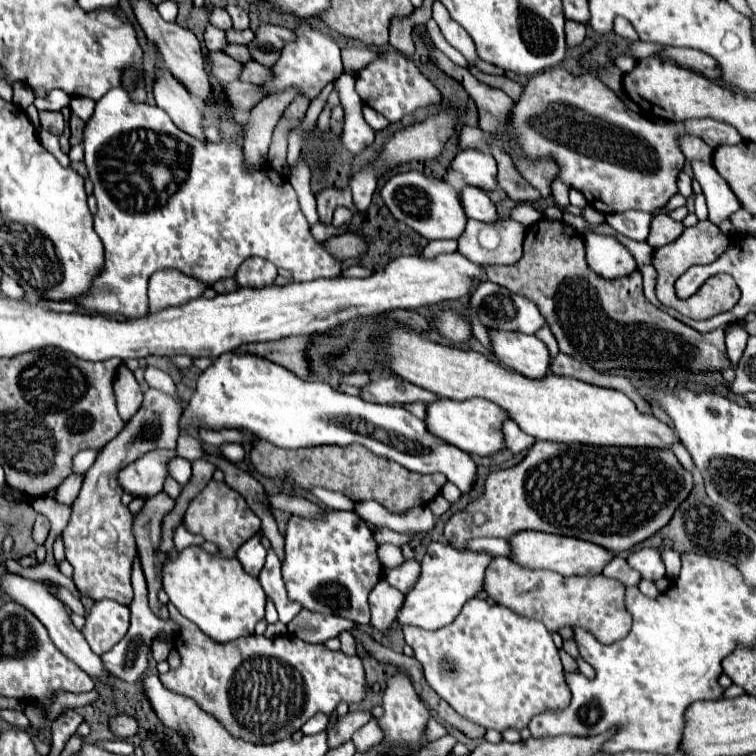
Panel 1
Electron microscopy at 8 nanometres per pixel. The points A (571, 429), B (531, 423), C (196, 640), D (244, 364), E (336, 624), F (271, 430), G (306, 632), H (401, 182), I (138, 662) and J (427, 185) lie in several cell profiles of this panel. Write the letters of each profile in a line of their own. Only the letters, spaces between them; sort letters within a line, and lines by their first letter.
A B
C
D F
E G
H J
I

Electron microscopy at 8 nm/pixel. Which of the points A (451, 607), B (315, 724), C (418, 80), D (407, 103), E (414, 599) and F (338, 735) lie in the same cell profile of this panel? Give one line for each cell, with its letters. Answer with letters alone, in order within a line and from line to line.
A E
B
C D
F

